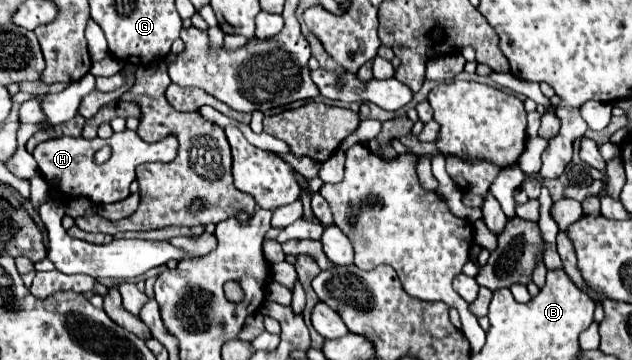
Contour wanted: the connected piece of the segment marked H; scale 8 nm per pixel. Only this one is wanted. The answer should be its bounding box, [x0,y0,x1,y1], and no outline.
[34,131,178,203]

